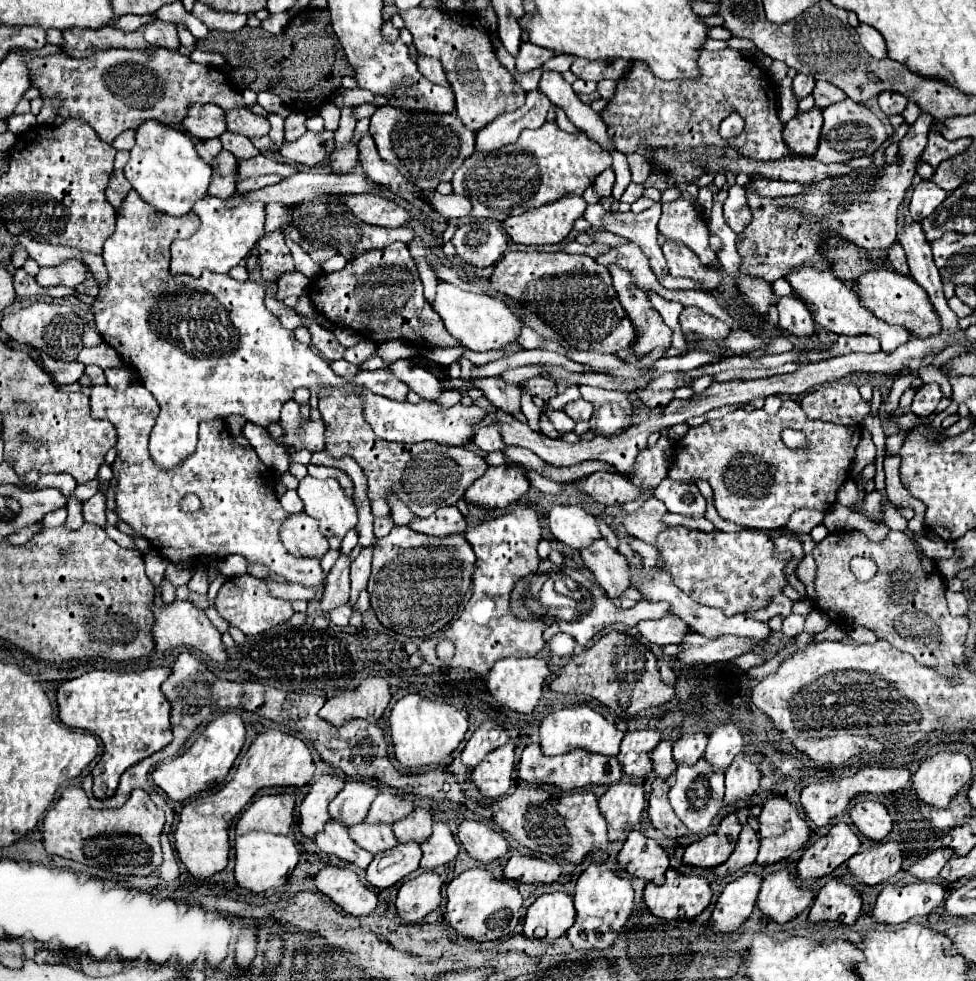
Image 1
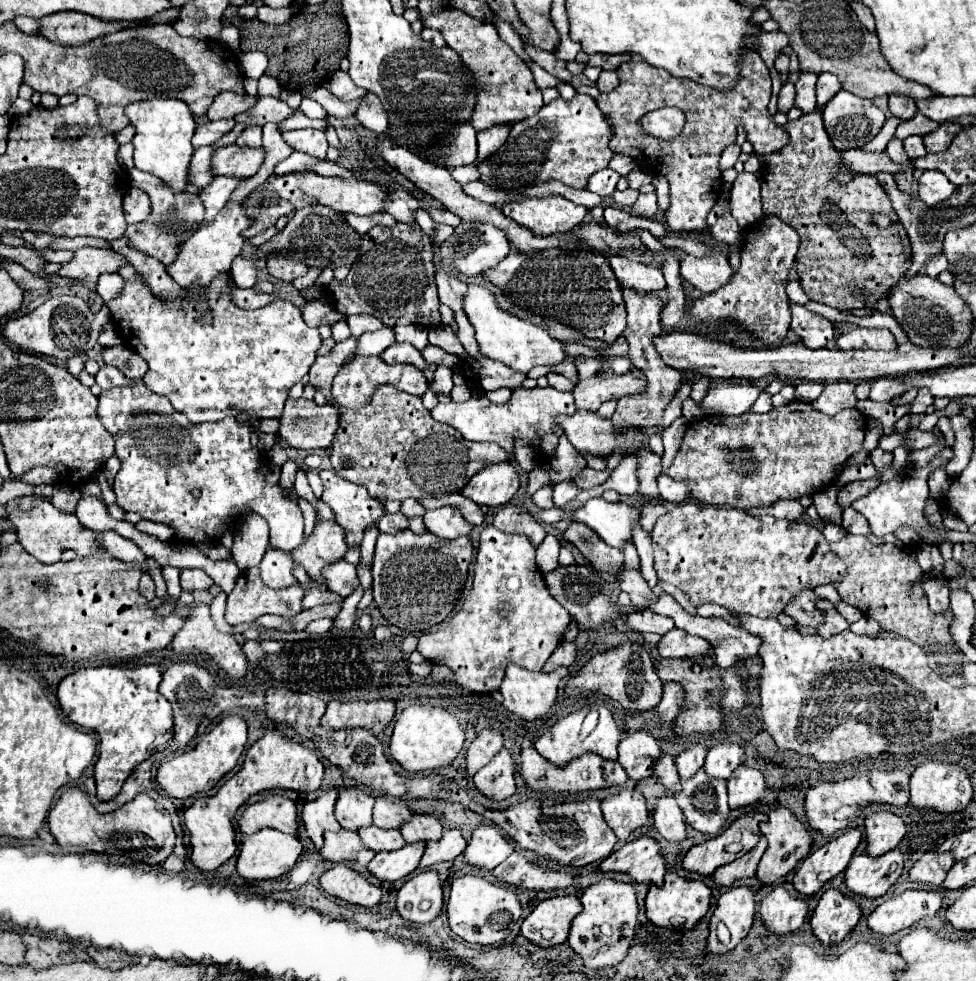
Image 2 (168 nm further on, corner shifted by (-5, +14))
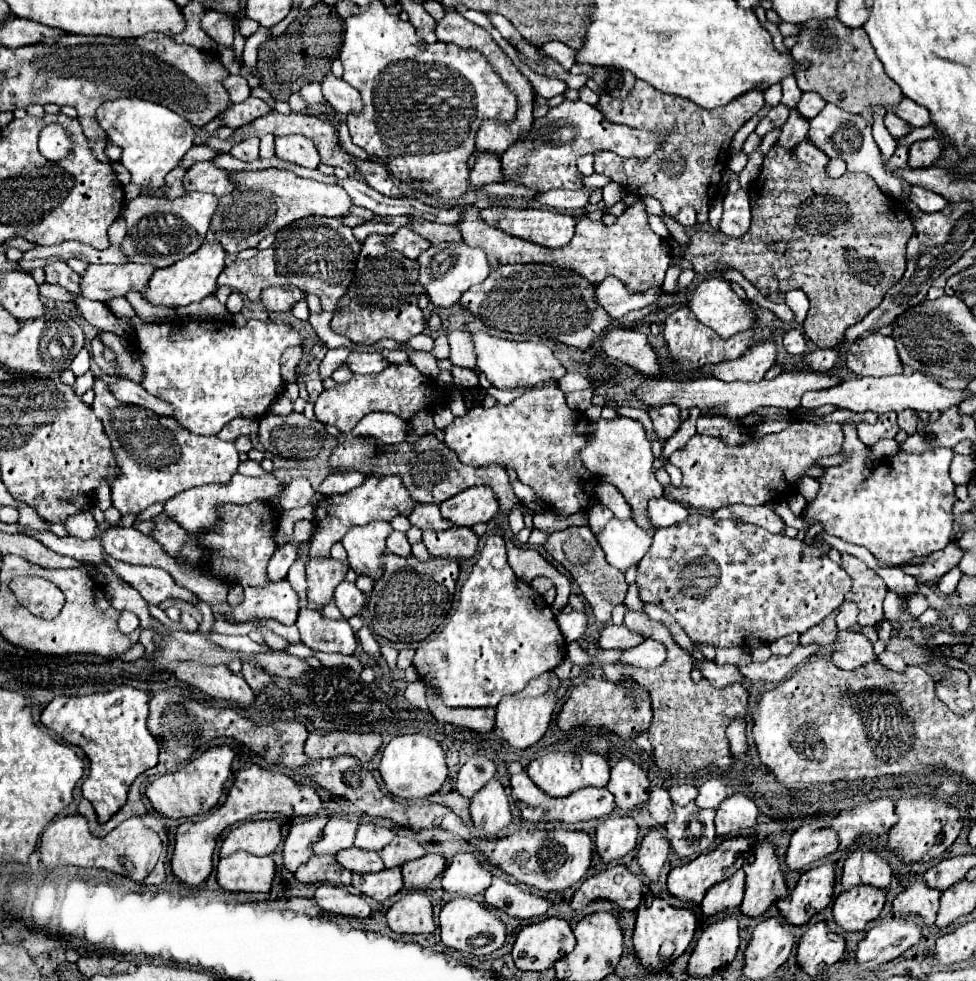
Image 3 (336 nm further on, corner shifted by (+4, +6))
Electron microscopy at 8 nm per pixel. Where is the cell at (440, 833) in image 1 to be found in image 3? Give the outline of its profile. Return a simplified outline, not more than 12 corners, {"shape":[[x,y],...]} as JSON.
{"shape":[[441,854],[403,864],[407,890],[423,890],[447,866]]}

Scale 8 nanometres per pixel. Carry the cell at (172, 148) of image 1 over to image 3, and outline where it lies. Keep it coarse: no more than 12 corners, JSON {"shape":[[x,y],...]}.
{"shape":[[139,98],[97,110],[131,182],[163,188],[195,128]]}

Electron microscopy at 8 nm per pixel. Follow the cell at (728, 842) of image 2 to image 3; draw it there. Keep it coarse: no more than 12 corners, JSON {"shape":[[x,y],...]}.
{"shape":[[755,838],[723,840],[671,868],[667,888],[699,904],[733,876]]}

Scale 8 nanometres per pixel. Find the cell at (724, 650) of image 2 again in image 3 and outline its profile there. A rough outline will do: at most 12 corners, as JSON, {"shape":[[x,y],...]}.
{"shape":[[815,644],[797,646],[789,656],[739,666],[753,682],[777,684],[805,658],[831,650]]}

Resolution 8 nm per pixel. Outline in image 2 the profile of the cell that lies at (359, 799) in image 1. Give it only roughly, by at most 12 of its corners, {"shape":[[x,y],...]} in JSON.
{"shape":[[362,788],[340,792],[336,820],[344,830],[372,824],[374,796]]}

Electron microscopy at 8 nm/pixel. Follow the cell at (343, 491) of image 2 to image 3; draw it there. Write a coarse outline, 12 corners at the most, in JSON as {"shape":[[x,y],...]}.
{"shape":[[373,520],[343,536],[349,566],[373,580],[381,554],[389,522]]}

